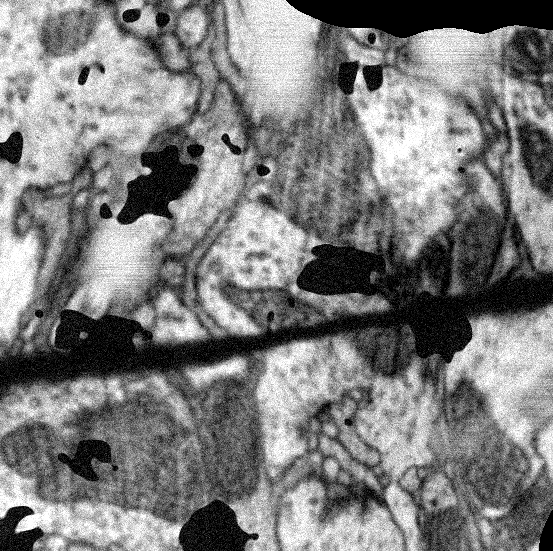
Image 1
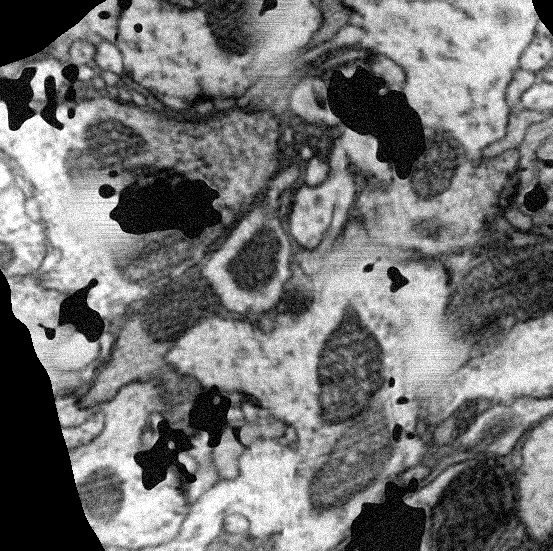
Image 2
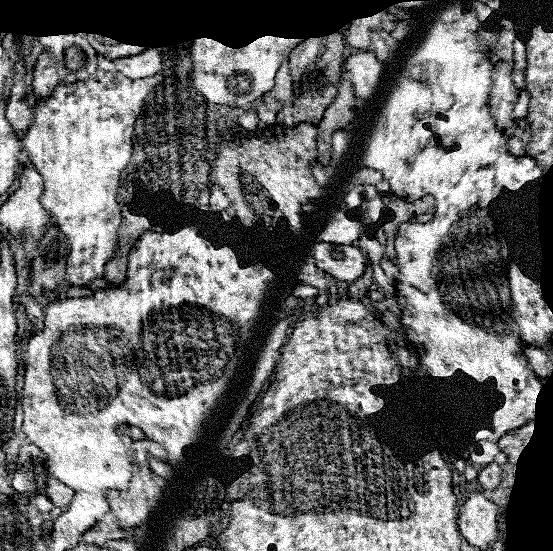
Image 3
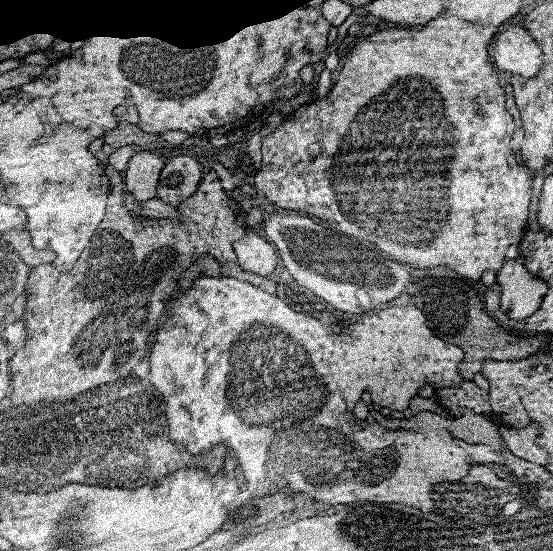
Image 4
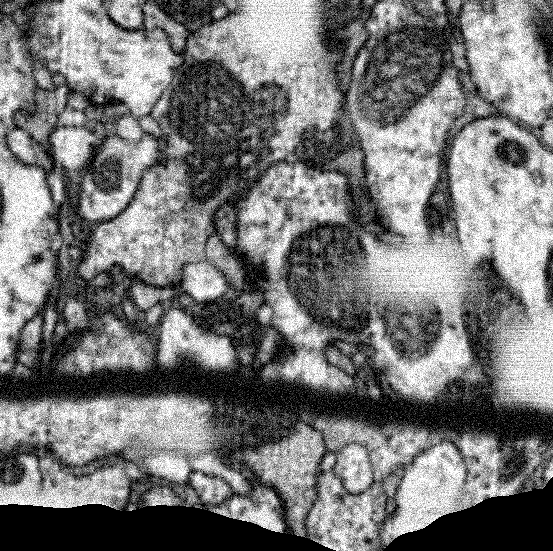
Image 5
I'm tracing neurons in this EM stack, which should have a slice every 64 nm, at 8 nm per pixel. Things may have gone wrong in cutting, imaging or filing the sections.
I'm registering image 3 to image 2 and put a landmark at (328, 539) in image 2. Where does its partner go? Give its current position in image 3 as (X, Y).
(32, 401)

